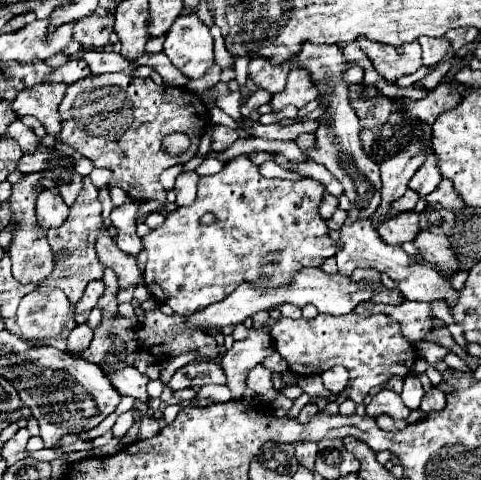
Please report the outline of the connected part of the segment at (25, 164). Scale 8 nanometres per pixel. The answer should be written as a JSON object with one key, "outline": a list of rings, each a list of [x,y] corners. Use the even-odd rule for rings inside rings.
{"outline":[[[38,144],[38,150],[24,154],[22,162],[18,164],[18,170],[22,174],[40,172],[44,178],[56,182],[60,196],[68,206],[78,196],[82,184],[82,176],[76,172],[76,160],[56,148],[48,148],[42,144]]]}

